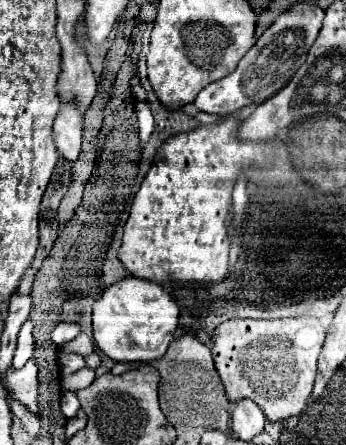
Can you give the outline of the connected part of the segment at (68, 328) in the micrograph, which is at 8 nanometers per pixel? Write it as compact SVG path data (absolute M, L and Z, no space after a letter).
M60 323L60 325L52 331L52 341L54 341L54 345L60 347L62 343L72 341L78 333L80 333L80 325L78 325L78 323Z

